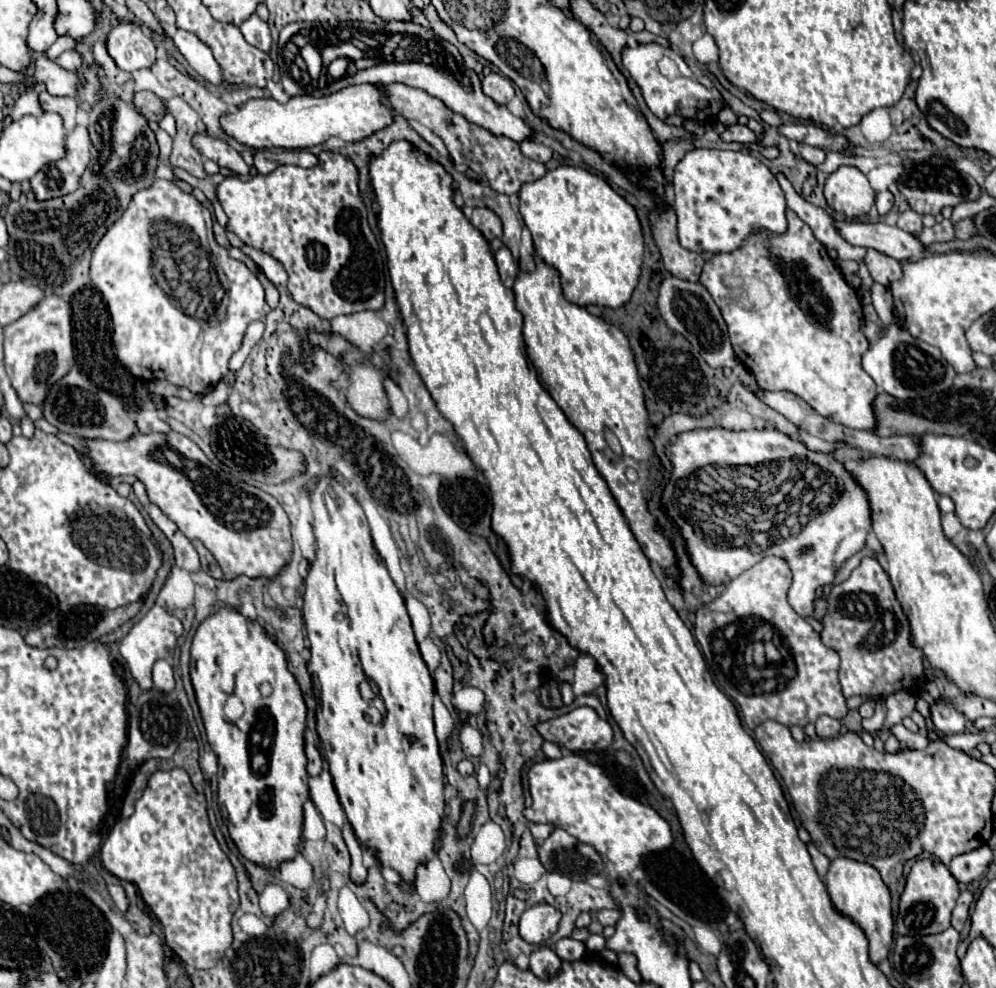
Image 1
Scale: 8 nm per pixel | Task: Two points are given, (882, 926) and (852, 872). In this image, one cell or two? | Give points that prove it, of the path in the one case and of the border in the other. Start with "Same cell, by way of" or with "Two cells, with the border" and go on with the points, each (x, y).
Same cell, by way of (882, 925), (876, 915)

